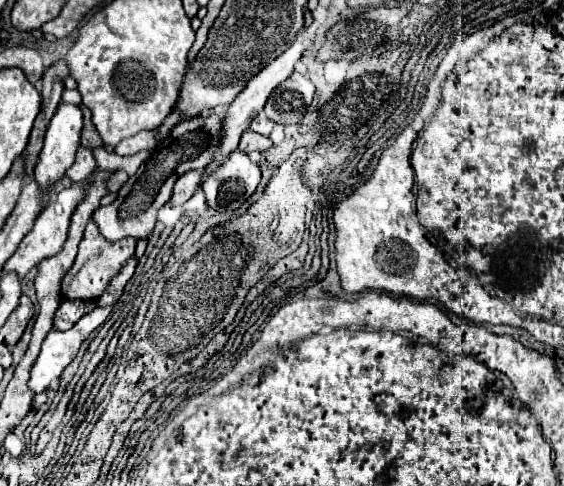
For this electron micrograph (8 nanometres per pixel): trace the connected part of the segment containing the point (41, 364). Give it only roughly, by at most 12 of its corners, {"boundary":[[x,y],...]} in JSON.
{"boundary":[[97,307],[70,330],[52,330],[30,370],[40,394],[74,360],[80,344],[109,317]]}

